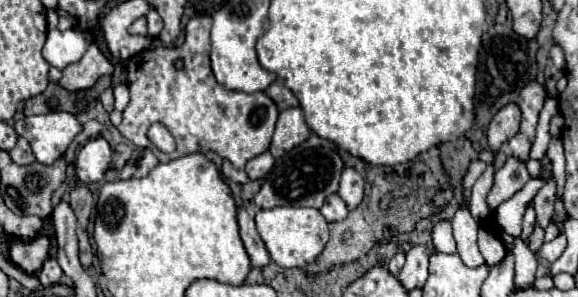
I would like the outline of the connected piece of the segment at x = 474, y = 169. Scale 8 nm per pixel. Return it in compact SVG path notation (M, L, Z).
M475 160L475 162L469 166L469 172L467 172L467 176L465 176L465 200L469 200L469 190L471 190L471 186L473 186L473 182L485 172L485 168L487 168L487 164L481 162L481 160Z

